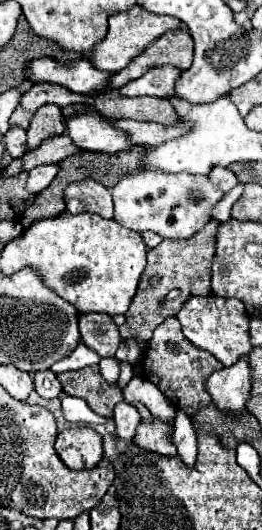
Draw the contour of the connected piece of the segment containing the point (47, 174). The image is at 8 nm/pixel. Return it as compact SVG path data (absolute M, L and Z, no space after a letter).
M40 165L40 167L34 167L32 171L28 171L28 183L26 183L26 189L34 195L38 195L42 189L46 189L52 179L56 177L58 173L58 165Z

